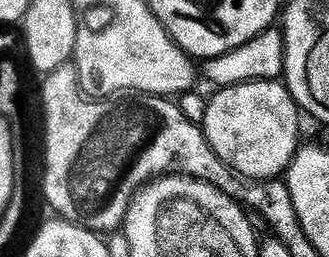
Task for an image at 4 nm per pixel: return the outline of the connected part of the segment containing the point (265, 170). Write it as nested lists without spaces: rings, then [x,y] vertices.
[[[256,81],[237,83],[214,93],[215,96],[210,96],[208,111],[205,113],[201,128],[209,145],[217,153],[220,164],[236,175],[245,176],[246,179],[273,179],[282,176],[291,166],[291,160],[301,146],[299,140],[301,108],[291,92],[279,81]]]

